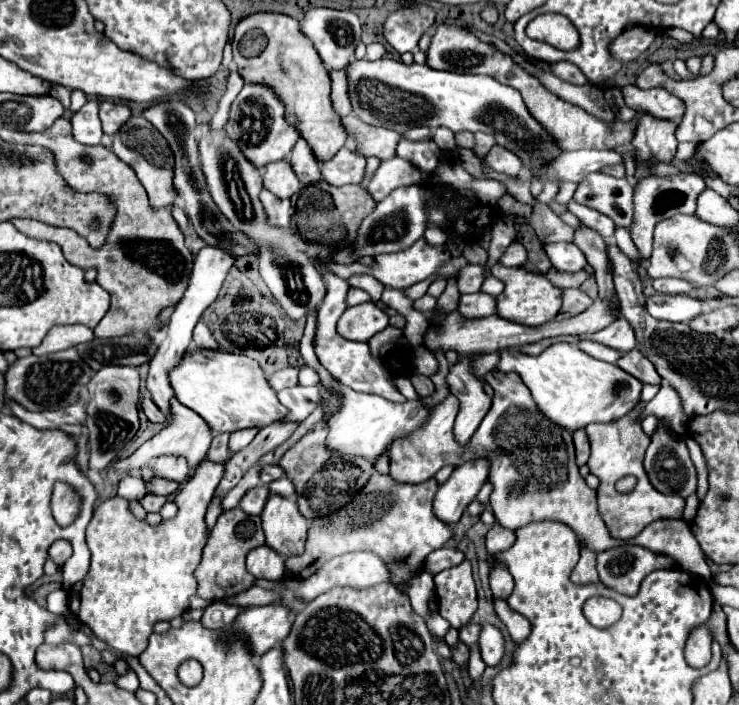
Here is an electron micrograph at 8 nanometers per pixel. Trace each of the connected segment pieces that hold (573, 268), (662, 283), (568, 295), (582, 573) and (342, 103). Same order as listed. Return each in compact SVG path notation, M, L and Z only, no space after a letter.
M565 242L547 244L545 250L551 264L559 272L581 272L587 266L585 254L579 248L575 248L575 244L565 244Z
M659 278L659 280L653 280L653 288L655 288L657 292L665 292L665 294L687 294L687 292L691 292L695 286L693 286L693 284L685 284L685 280Z
M565 288L561 298L563 298L563 304L557 318L571 318L575 314L581 314L587 306L593 304L593 300L579 288Z
M581 550L581 558L577 566L573 568L571 580L575 584L593 584L597 582L597 570L595 570L595 552L591 550Z
M331 70L331 104L339 116L351 114L351 102L347 96L347 78L345 70Z

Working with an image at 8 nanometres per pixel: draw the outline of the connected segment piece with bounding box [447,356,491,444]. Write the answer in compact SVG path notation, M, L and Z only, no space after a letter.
M461 356L447 374L449 390L461 402L455 428L453 428L455 438L461 444L469 442L475 428L481 424L483 416L491 406L491 398L483 392L485 380L473 372L471 362L473 362L473 356Z

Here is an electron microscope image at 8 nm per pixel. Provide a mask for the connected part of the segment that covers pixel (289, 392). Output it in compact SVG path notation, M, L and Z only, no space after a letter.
M293 386L277 392L277 398L289 410L289 414L283 420L303 422L317 408L321 400L321 392L319 392L319 386L309 386L309 388Z

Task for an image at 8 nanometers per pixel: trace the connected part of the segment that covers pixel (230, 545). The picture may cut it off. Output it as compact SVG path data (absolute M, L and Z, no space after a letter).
M231 508L221 512L205 548L201 564L195 570L197 578L197 596L207 602L219 602L223 598L233 598L239 592L249 590L255 584L255 578L245 570L245 556L249 550L263 546L265 536L261 530L261 518L245 514L241 508Z

